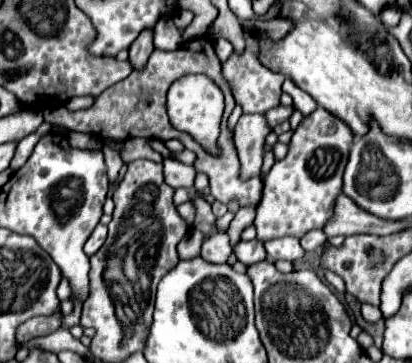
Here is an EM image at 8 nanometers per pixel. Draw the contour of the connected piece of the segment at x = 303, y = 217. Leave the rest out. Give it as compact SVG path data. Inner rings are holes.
M317 108L305 116L299 128L293 132L289 152L283 160L275 162L263 182L263 198L257 206L257 238L267 242L281 236L301 238L309 230L323 228L327 216L331 216L331 204L339 196L343 186L343 168L353 144L353 132L331 116L325 108Z

